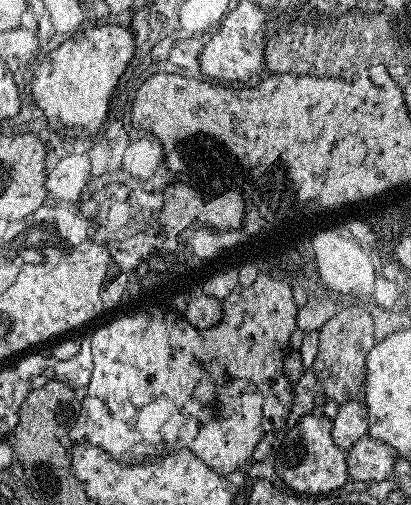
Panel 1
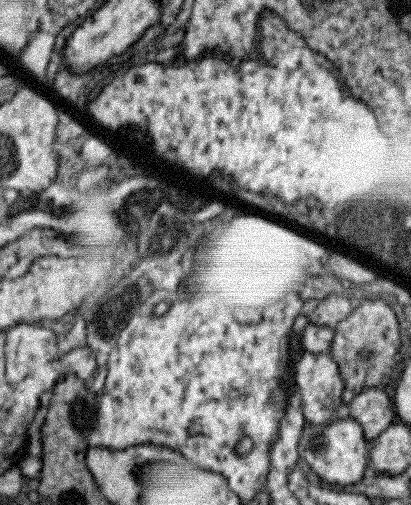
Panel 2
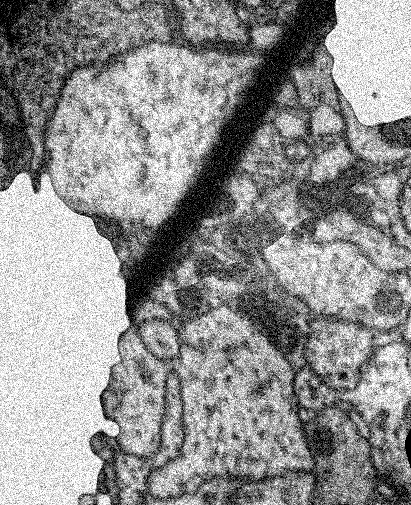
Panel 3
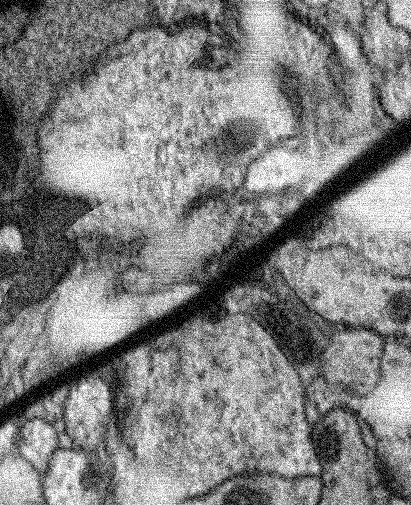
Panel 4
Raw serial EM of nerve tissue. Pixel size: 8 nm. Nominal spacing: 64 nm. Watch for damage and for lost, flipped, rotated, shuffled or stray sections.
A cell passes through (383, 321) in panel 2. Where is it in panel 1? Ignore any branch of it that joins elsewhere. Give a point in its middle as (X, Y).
(341, 366)

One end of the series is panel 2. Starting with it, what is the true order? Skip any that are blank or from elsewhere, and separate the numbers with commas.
2, 4, 3, 1

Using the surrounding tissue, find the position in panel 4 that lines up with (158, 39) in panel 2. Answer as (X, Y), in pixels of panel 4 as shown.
(227, 37)

